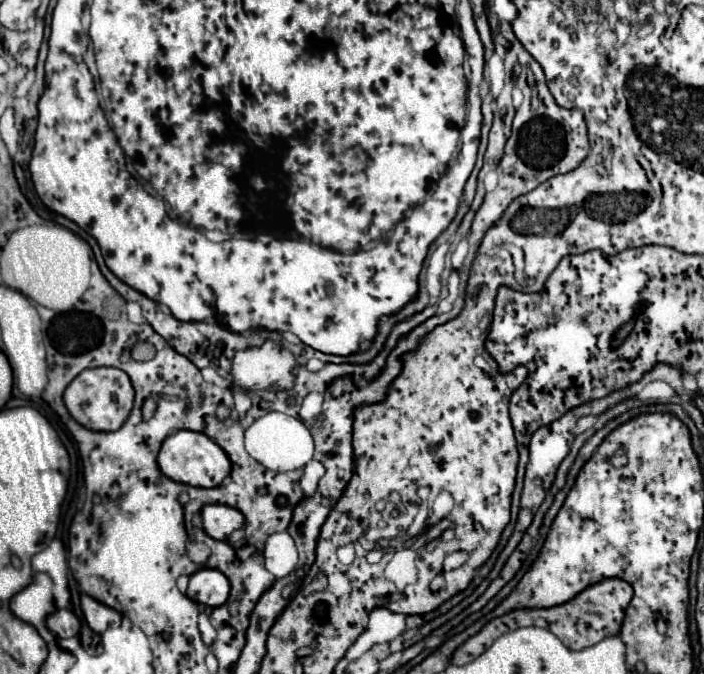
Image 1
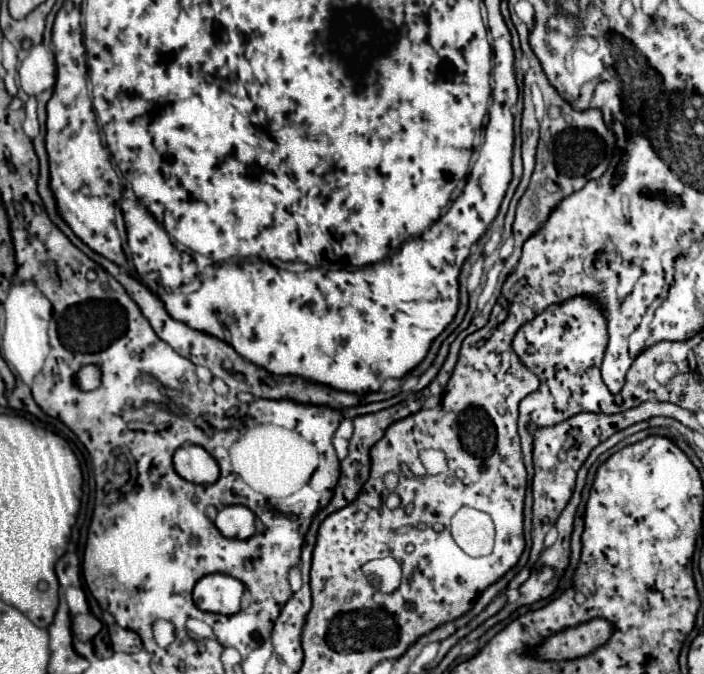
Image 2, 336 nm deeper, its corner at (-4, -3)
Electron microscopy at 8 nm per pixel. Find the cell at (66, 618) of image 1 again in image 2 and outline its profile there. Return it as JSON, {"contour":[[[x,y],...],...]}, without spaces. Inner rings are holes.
{"contour":[[[77,614],[77,616],[73,616],[71,630],[73,630],[75,638],[87,642],[101,630],[101,622],[93,614]]]}

